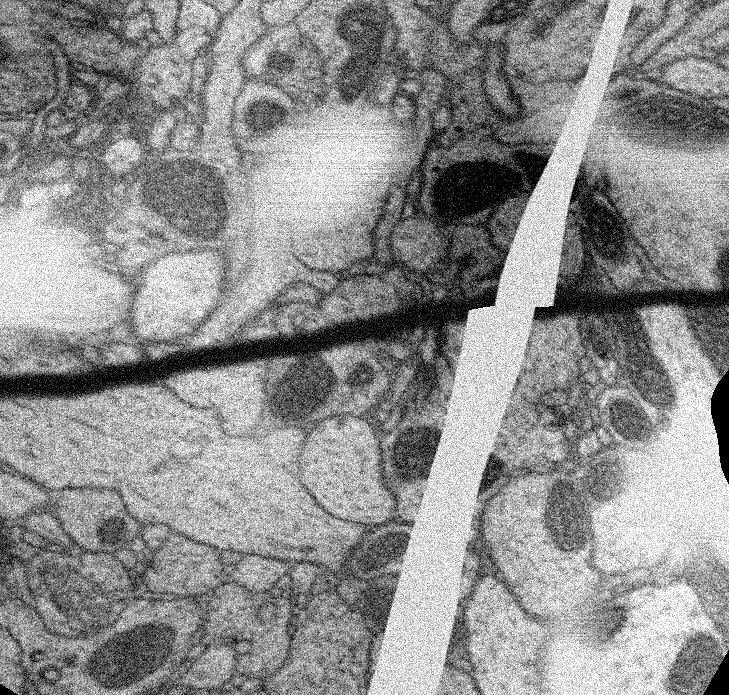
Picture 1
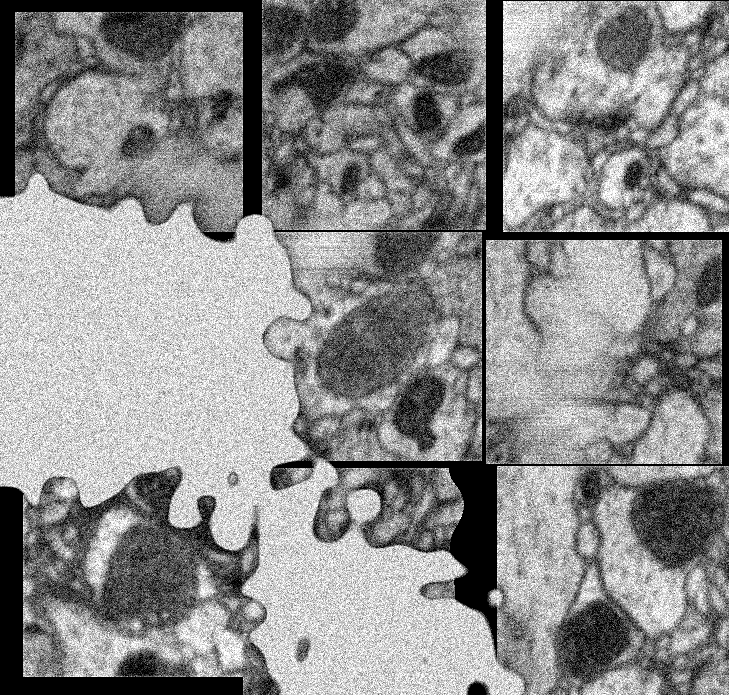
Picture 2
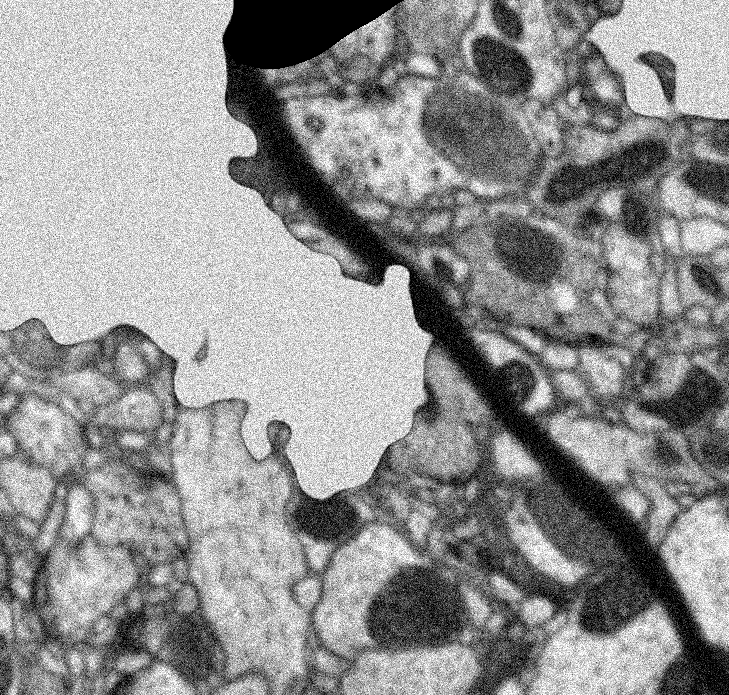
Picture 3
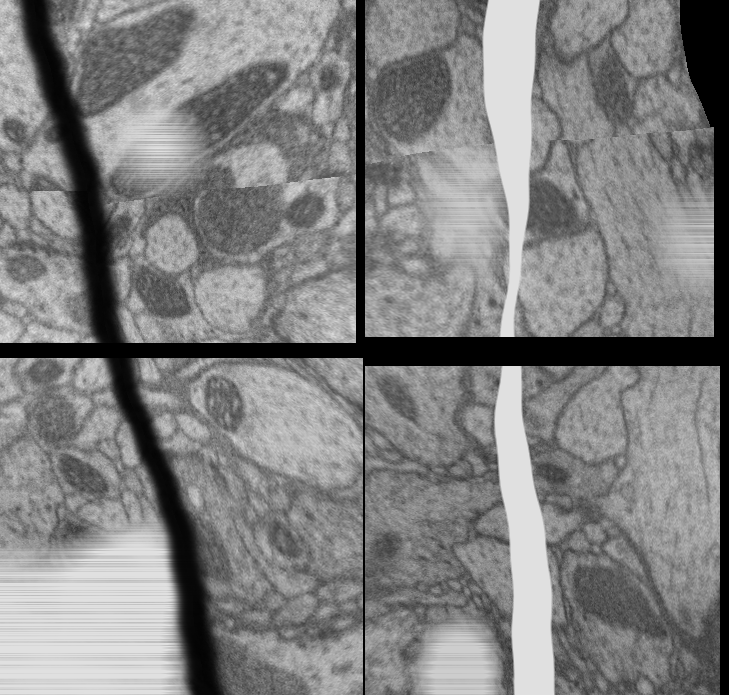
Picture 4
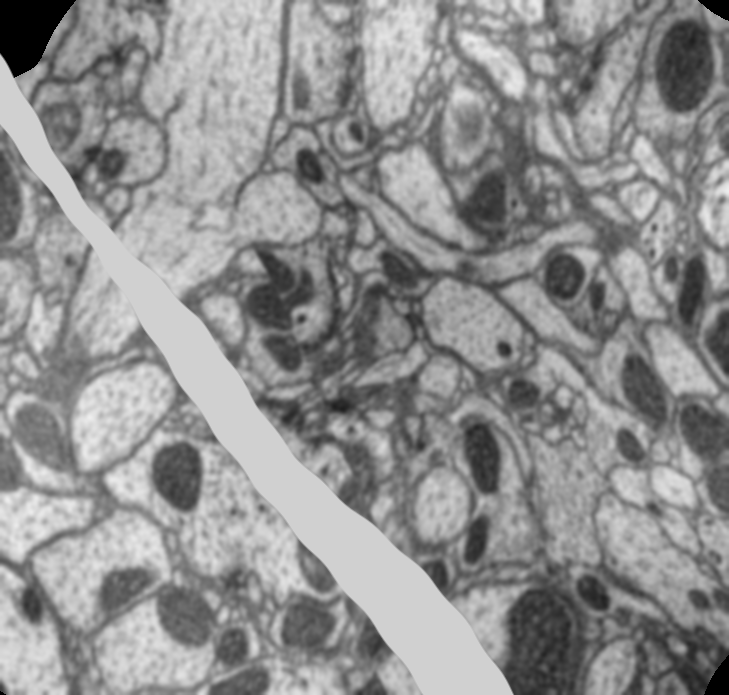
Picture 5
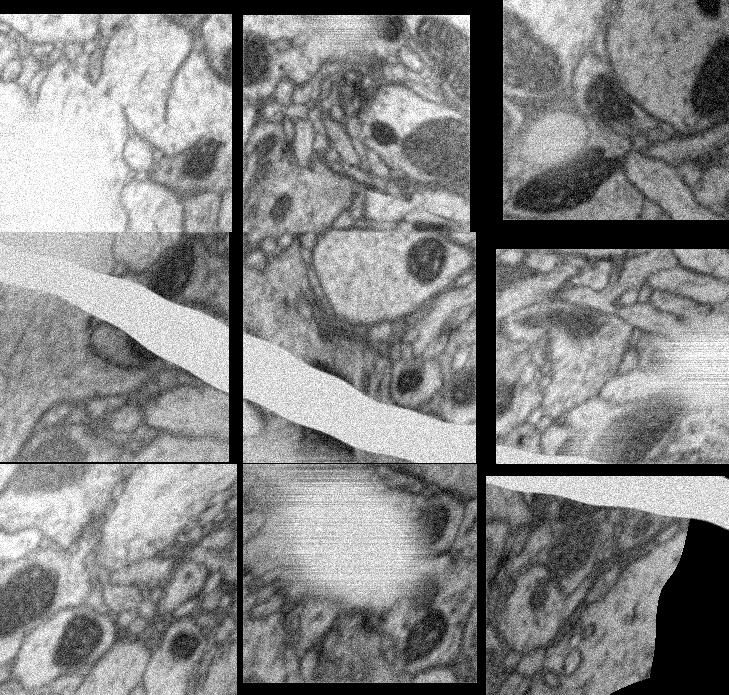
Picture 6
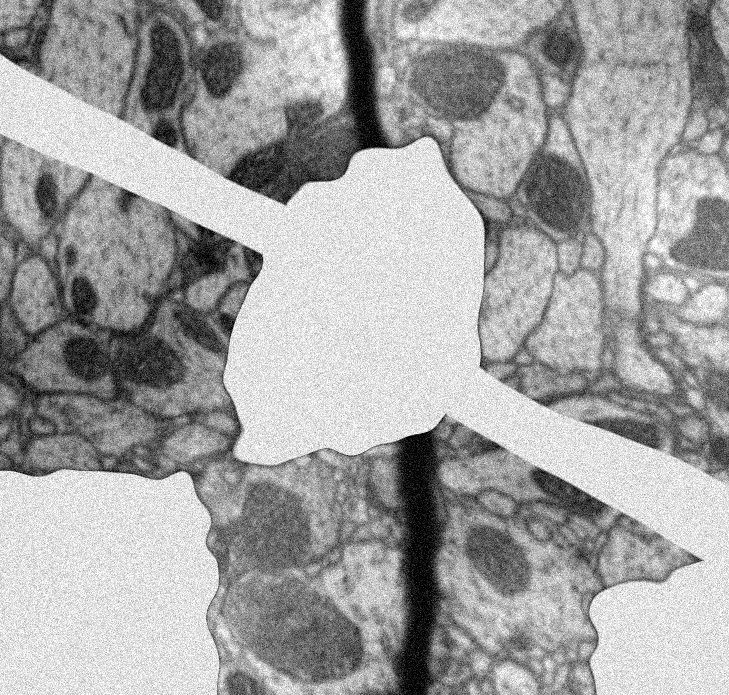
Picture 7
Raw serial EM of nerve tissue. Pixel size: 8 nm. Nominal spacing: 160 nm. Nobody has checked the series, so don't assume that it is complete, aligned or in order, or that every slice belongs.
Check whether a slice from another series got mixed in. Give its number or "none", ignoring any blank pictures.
none

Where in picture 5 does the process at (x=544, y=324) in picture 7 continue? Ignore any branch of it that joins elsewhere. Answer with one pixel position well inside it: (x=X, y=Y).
(x=280, y=211)

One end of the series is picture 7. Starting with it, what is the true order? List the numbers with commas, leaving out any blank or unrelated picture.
7, 2, 3, 4, 6, 1, 5

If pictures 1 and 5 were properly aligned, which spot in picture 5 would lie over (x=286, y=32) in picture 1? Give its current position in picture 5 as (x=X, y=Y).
(x=620, y=292)

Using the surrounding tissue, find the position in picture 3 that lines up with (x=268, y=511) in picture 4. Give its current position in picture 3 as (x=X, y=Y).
(x=468, y=294)

